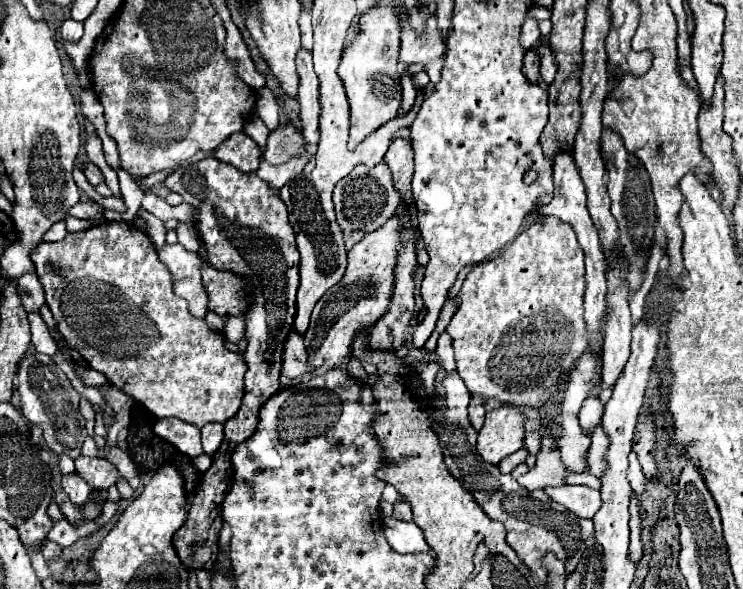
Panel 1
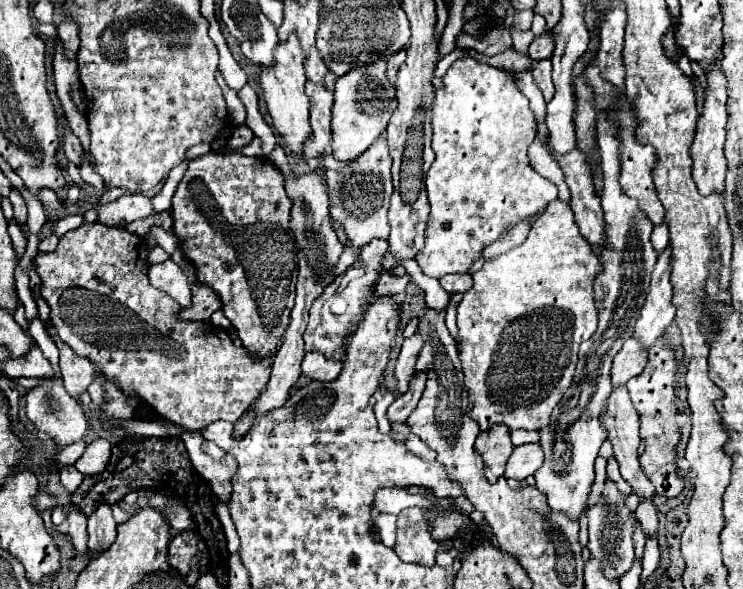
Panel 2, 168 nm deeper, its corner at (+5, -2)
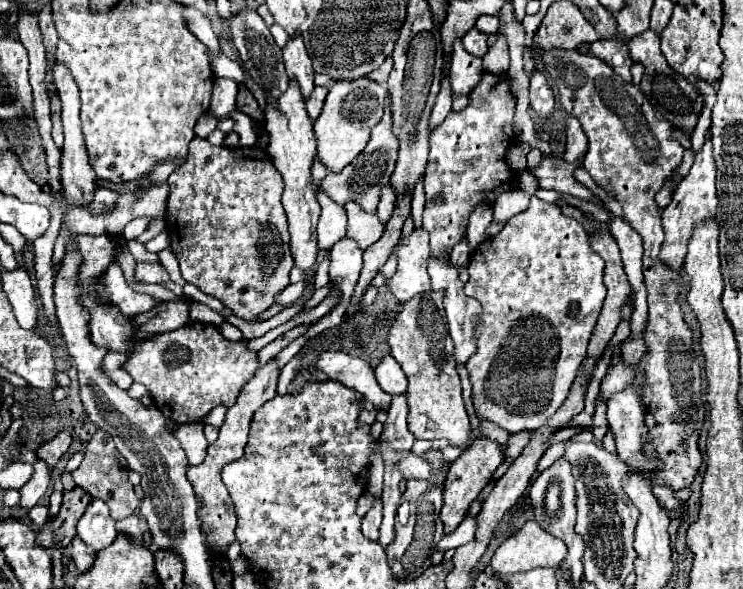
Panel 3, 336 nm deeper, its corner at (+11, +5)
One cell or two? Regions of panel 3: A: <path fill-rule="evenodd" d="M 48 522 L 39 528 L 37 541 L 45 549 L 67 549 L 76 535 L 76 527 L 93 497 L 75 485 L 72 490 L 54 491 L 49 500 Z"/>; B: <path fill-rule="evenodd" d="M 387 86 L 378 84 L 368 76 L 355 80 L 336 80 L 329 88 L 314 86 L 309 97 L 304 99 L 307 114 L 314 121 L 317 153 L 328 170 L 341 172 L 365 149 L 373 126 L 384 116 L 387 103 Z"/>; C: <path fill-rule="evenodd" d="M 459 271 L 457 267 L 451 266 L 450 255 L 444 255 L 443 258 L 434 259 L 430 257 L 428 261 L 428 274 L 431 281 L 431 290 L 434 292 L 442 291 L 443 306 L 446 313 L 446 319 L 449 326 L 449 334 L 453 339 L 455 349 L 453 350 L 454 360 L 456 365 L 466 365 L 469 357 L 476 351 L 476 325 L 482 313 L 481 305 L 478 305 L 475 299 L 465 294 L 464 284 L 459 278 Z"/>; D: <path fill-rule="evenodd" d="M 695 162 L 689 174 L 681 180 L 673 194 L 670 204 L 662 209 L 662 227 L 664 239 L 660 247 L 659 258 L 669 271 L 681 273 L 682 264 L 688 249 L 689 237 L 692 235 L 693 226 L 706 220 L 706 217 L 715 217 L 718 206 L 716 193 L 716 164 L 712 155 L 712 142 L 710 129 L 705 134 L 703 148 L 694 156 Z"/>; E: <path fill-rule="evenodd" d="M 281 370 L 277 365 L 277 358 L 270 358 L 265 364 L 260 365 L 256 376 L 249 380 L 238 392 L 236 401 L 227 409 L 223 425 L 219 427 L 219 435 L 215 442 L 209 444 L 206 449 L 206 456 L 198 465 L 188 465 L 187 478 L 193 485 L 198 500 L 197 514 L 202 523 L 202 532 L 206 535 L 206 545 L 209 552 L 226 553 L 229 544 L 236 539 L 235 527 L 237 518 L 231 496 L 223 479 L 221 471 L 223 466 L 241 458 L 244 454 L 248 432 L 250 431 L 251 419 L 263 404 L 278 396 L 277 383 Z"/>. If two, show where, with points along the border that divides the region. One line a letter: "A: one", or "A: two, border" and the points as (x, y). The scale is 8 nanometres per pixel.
A: two, border (62, 492), (62, 501), (57, 514), (48, 521)
B: two, border (327, 88), (323, 105), (315, 121)
C: one
D: one
E: one

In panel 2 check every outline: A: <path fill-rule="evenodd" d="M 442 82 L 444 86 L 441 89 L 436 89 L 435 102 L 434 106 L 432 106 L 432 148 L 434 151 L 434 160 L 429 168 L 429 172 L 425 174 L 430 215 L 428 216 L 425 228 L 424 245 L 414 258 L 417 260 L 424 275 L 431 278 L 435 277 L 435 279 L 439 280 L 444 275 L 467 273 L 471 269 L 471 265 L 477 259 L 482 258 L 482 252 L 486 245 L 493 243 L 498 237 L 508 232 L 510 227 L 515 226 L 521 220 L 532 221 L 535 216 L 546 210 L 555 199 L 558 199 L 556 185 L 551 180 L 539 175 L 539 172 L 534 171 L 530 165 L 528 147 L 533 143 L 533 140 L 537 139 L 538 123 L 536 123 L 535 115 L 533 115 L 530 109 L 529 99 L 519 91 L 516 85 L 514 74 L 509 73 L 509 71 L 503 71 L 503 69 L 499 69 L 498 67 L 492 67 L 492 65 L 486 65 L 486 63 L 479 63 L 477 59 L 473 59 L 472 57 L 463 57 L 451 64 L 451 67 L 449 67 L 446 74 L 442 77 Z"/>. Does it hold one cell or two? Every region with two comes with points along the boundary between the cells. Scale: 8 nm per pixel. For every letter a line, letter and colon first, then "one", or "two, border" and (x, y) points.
A: one

